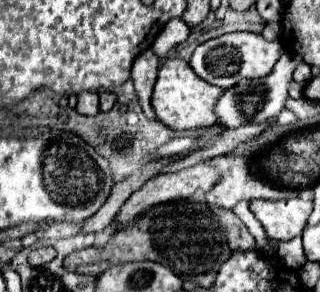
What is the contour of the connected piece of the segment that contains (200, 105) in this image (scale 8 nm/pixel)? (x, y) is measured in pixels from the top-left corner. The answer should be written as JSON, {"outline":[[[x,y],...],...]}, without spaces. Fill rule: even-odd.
{"outline":[[[166,59],[164,65],[158,71],[158,81],[152,93],[152,107],[166,127],[184,131],[184,129],[198,129],[198,127],[212,127],[216,123],[214,105],[216,97],[220,97],[222,89],[216,89],[214,85],[208,85],[206,81],[200,81],[192,67],[184,59]]]}

